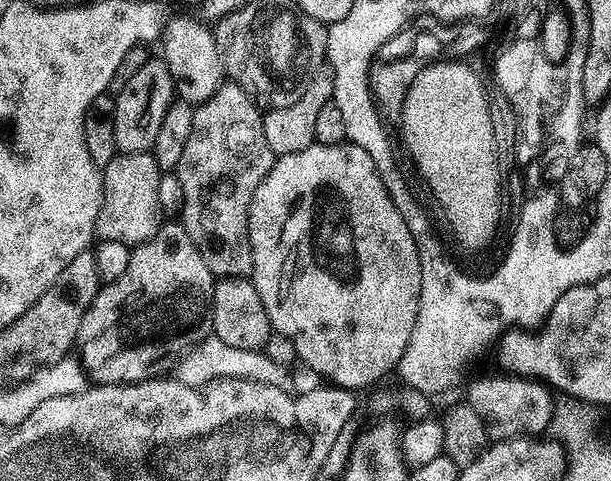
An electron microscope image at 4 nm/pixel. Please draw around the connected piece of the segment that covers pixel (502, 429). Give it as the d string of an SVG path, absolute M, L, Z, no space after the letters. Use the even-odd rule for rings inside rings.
M527 376L479 378L467 390L466 405L477 412L487 430L488 439L506 440L524 436L539 436L553 422L552 391L542 381ZM551 393L551 394L550 394Z

